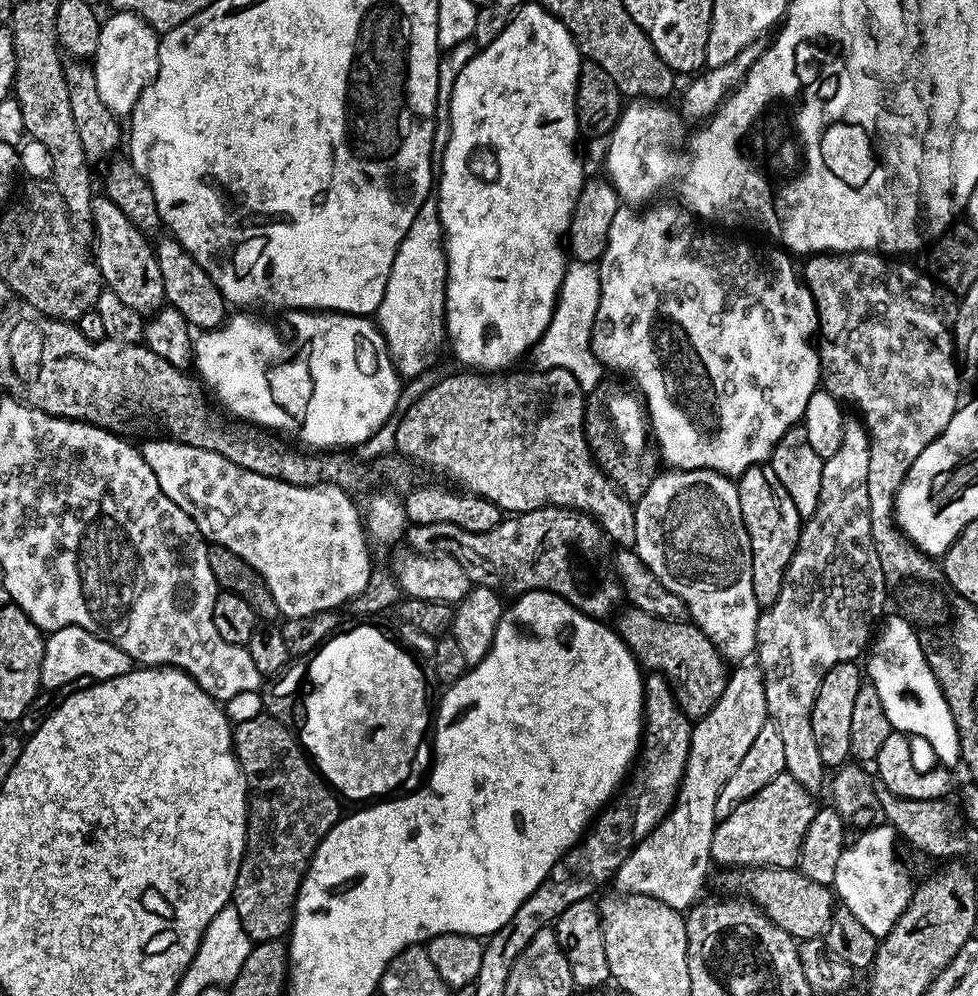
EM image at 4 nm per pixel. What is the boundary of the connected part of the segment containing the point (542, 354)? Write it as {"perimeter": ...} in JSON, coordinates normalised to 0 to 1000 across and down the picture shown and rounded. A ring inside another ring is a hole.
{"perimeter":[[[585,261],[577,270],[575,287],[569,300],[569,310],[562,319],[562,325],[554,335],[554,339],[544,350],[543,360],[548,360],[547,368],[574,369],[593,385],[598,396],[607,392],[616,381],[616,366],[605,350],[605,332],[607,319],[611,315],[613,302],[613,270],[609,265],[600,265],[594,261]]]}

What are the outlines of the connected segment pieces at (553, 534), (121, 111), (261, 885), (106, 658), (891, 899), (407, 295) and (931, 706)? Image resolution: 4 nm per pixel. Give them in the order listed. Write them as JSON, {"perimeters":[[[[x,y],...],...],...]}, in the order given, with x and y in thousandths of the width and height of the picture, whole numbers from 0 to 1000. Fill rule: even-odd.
{"perimeters":[[[[548,508],[545,514],[537,512],[512,521],[511,526],[505,528],[505,532],[496,534],[478,534],[459,526],[430,526],[416,535],[415,542],[425,549],[422,551],[426,555],[438,556],[445,551],[447,555],[463,558],[474,569],[484,587],[506,590],[512,596],[564,594],[567,598],[574,598],[579,604],[583,604],[583,608],[587,608],[595,616],[610,620],[622,620],[618,619],[622,617],[625,619],[636,606],[634,579],[630,577],[623,559],[622,562],[618,559],[618,533],[605,518],[590,514],[587,510]]],[[[116,11],[113,15],[115,17],[111,20],[107,19],[103,23],[102,33],[100,34],[100,50],[96,57],[98,85],[100,86],[100,94],[104,98],[104,102],[108,102],[110,109],[120,118],[131,118],[134,117],[145,90],[149,90],[149,86],[154,84],[162,74],[164,69],[165,37],[141,14]]],[[[269,717],[242,726],[237,736],[237,750],[254,790],[254,846],[249,848],[249,860],[235,908],[242,914],[244,925],[259,946],[267,948],[273,944],[290,944],[299,935],[303,900],[319,859],[331,838],[349,822],[349,804],[335,784],[323,774],[304,736],[276,718]]],[[[67,629],[52,636],[45,645],[45,660],[41,674],[42,692],[65,691],[73,683],[78,685],[97,685],[111,683],[135,674],[137,664],[121,649],[84,633],[80,629]]],[[[905,825],[897,831],[880,834],[875,844],[864,850],[863,856],[857,861],[857,869],[853,873],[853,886],[850,891],[857,901],[858,907],[890,934],[898,942],[910,938],[914,926],[926,914],[933,905],[935,888],[928,885],[920,863],[916,860],[916,843],[918,836],[911,827]]],[[[445,196],[436,199],[436,203],[431,203],[431,207],[427,211],[427,215],[423,215],[423,223],[419,223],[419,231],[415,231],[415,239],[411,239],[411,243],[407,247],[407,255],[403,255],[403,267],[399,267],[399,279],[395,283],[395,291],[391,295],[391,303],[384,308],[382,314],[382,324],[393,336],[393,342],[397,345],[397,354],[401,356],[401,363],[405,367],[405,372],[410,379],[429,378],[439,372],[442,356],[445,355],[446,349],[455,348],[456,330],[454,327],[454,300],[456,299],[456,287],[458,286],[458,257],[454,253],[454,228],[450,222],[450,202]]],[[[923,617],[910,618],[903,623],[904,632],[901,635],[899,632],[891,644],[890,654],[887,656],[887,682],[894,693],[898,693],[898,701],[902,701],[906,721],[910,721],[915,734],[922,735],[929,741],[938,739],[939,742],[946,743],[953,750],[954,757],[961,762],[958,764],[962,768],[981,768],[982,735],[978,732],[975,717],[967,705],[965,694],[955,681],[955,673],[951,673],[945,656],[946,648],[943,643],[941,647],[941,639],[937,636],[940,634]]]]}

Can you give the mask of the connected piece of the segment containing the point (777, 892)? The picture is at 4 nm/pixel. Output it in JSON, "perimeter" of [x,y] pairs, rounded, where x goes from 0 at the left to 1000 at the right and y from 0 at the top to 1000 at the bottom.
{"perimeter":[[[748,871],[740,880],[741,897],[760,898],[768,904],[773,911],[780,914],[783,922],[787,926],[794,928],[804,938],[808,938],[810,943],[817,946],[819,944],[833,944],[842,941],[847,935],[847,927],[851,924],[853,915],[853,896],[848,889],[837,888],[828,882],[824,882],[814,871]]]}

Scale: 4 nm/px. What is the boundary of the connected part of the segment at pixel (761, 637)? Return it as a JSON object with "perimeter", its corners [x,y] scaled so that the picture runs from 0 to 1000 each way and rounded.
{"perimeter":[[[864,421],[863,435],[861,436],[861,448],[857,448],[855,453],[847,462],[843,463],[840,468],[840,492],[836,500],[836,508],[830,518],[821,523],[818,531],[818,543],[812,552],[812,556],[806,565],[806,571],[800,584],[800,592],[790,606],[784,607],[778,613],[773,630],[773,654],[772,658],[777,659],[775,670],[781,676],[781,692],[783,693],[783,709],[788,726],[792,727],[796,737],[800,740],[800,749],[804,756],[804,769],[802,774],[807,775],[811,781],[816,784],[824,794],[831,797],[837,796],[838,790],[845,787],[845,772],[840,765],[840,760],[836,757],[836,749],[832,746],[832,729],[830,728],[830,710],[836,701],[836,689],[840,681],[854,667],[866,667],[876,662],[875,658],[879,654],[882,656],[889,650],[890,644],[894,639],[894,630],[892,626],[896,621],[899,623],[905,617],[904,614],[904,586],[906,579],[902,572],[902,564],[896,555],[894,540],[892,539],[892,529],[890,528],[890,492],[888,491],[888,481],[890,480],[890,440],[888,431],[883,429],[878,421]]]}

